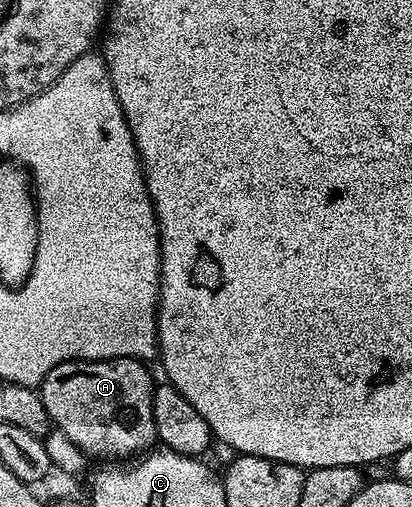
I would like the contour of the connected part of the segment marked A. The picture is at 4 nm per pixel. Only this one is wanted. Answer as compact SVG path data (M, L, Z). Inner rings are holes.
M119 356L117 360L64 360L46 374L39 386L42 406L46 406L46 414L54 427L62 430L62 434L83 450L85 456L97 456L100 462L124 462L139 457L157 443L152 405L154 379L148 368L145 361L136 360L133 356Z

